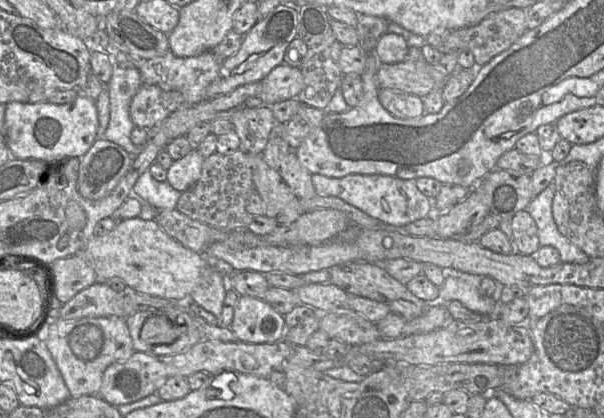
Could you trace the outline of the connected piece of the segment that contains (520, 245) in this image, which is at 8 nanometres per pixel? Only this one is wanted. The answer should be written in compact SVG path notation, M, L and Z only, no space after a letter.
M526 209L517 212L512 218L511 226L515 252L534 256L541 245L537 224L530 213Z

